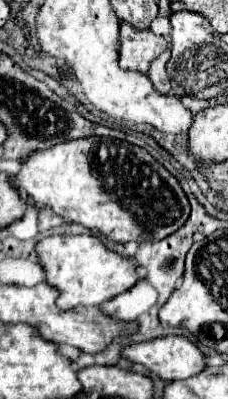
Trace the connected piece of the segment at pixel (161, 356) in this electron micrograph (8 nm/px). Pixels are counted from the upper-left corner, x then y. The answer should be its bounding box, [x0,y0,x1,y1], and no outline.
[123,336,207,380]

